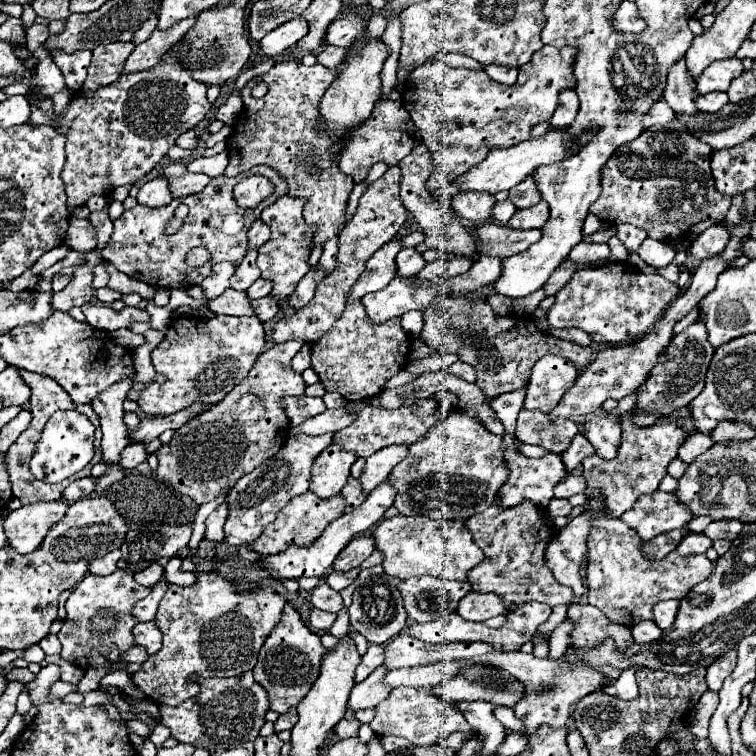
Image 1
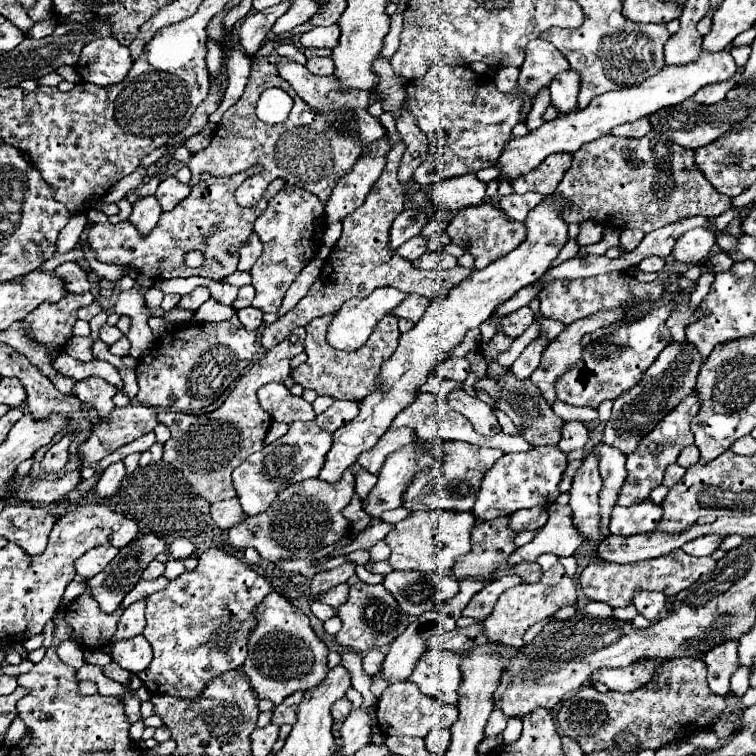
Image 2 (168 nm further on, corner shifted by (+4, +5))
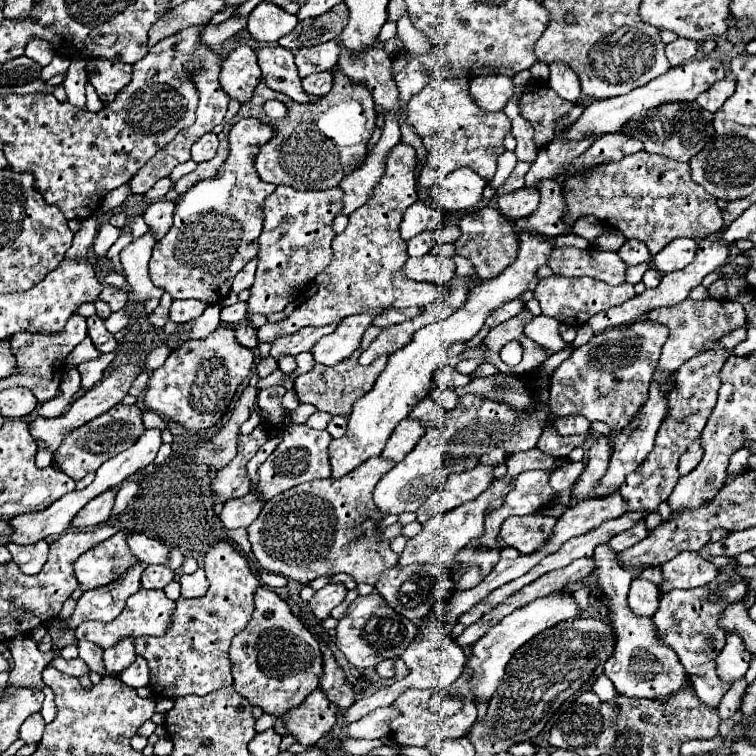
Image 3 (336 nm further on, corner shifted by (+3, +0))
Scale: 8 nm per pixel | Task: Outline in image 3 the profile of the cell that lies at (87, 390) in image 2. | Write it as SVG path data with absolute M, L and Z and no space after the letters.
M116 351L101 354L99 358L95 358L95 360L91 360L91 362L83 362L83 364L79 364L77 370L79 370L79 374L81 374L81 386L83 386L83 388L91 388L91 386L95 386L95 384L103 378L105 368L113 362L116 355Z

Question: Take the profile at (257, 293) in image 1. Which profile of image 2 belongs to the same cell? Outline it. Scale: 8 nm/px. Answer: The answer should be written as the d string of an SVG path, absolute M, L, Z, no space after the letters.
M244 285L244 287L240 287L240 293L238 293L236 301L234 301L234 309L248 307L248 305L252 303L252 299L254 299L254 287L252 287L252 285Z

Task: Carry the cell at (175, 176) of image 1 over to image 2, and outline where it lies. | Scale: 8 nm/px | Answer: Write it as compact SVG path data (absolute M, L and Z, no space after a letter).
M166 177L160 183L156 197L158 197L164 211L172 211L190 191L192 191L192 187L188 183L180 183L176 177Z

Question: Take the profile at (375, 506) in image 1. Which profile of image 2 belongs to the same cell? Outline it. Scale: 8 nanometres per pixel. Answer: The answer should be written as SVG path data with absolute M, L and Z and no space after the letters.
M420 441L406 445L404 449L392 453L378 475L378 483L364 499L362 509L370 517L380 517L388 509L396 509L402 503L402 491L412 481L414 473L418 473L426 465L438 465L442 463L442 451L436 449L434 455L418 451Z

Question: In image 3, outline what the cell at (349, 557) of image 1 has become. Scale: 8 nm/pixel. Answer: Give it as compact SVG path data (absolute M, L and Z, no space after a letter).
M327 584L319 592L315 592L315 596L309 600L309 606L311 606L313 614L321 620L329 618L331 610L345 600L345 592L347 590L343 588L343 584Z

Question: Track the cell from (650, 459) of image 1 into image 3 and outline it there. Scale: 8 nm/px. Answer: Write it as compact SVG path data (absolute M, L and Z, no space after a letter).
M745 326L727 334L721 340L721 348L713 348L703 354L697 354L693 360L687 360L677 370L675 386L671 390L669 404L667 404L667 414L665 414L665 420L655 438L655 448L653 448L653 452L649 452L649 456L643 460L643 464L637 466L627 476L627 480L621 486L621 496L627 500L629 510L657 510L657 506L661 502L665 502L669 498L669 492L673 492L673 488L677 486L679 456L681 456L681 452L685 452L685 448L693 440L697 440L701 436L701 430L705 428L707 418L717 402L717 390L721 386L719 372L721 372L725 360L733 354L733 348L741 340L745 340Z

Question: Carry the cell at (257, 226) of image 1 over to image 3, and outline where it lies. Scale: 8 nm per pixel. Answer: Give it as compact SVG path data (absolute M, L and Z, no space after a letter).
M253 258L251 262L247 262L247 266L245 266L237 276L235 276L233 286L231 286L231 290L233 290L235 294L239 294L241 290L247 290L247 288L251 288L251 286L253 286L255 268L257 268L257 258Z

